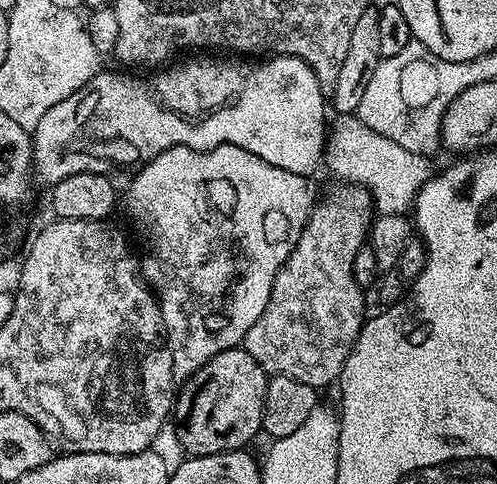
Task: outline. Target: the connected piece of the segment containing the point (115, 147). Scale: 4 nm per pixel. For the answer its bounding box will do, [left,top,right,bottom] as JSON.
[31,55,329,186]

